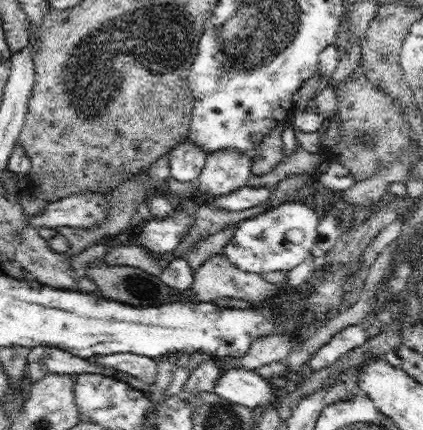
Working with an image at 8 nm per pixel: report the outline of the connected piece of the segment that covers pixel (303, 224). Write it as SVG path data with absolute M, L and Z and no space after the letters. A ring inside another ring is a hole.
M300 201L280 203L256 217L237 223L232 240L224 246L222 253L238 269L264 275L274 270L292 270L313 252L317 240L319 218L314 208Z

